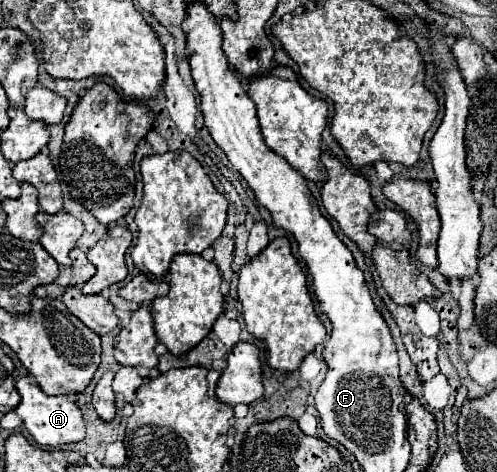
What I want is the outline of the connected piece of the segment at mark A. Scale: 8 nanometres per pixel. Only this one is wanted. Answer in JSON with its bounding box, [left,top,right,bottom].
[16,375,86,447]

